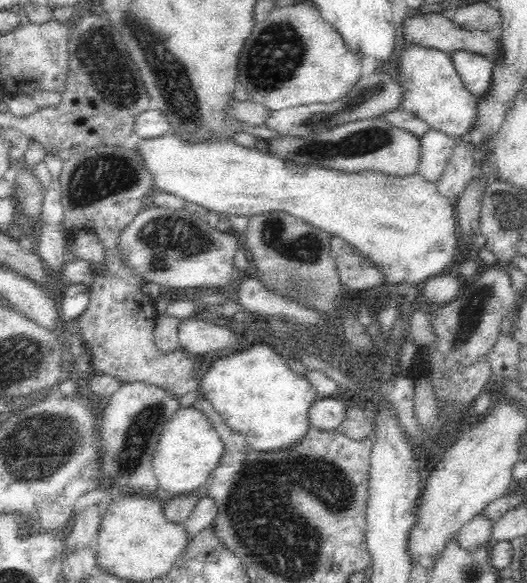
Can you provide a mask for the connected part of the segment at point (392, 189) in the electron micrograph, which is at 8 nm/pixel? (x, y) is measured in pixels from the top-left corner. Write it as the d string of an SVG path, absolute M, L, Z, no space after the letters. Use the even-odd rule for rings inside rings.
M171 132L162 135L158 138L144 139L141 143L136 145L140 149L140 153L144 155L146 164L150 167L152 175L155 176L156 190L162 192L176 194L180 198L201 205L206 209L214 210L218 213L226 213L228 216L234 217L252 217L263 212L272 211L286 211L290 215L300 218L307 224L318 227L321 231L326 231L330 235L335 235L344 239L352 247L367 256L368 260L378 267L384 275L385 282L390 284L398 284L409 282L410 284L422 284L428 278L443 274L445 271L452 269L452 260L454 260L454 250L456 242L456 220L455 216L455 201L444 195L440 194L436 188L436 182L428 181L420 173L416 172L408 176L391 175L382 171L368 169L358 172L344 172L340 169L332 168L328 165L321 164L296 164L289 160L284 160L279 156L268 152L266 149L256 149L256 147L246 147L242 144L235 144L233 141L214 141L208 143L188 144L181 138L174 136Z

